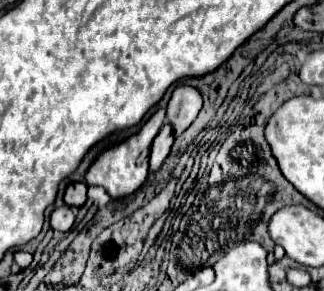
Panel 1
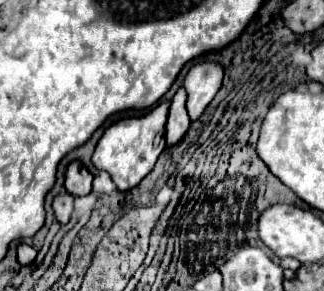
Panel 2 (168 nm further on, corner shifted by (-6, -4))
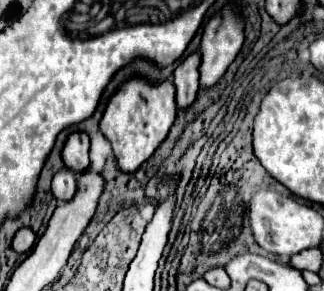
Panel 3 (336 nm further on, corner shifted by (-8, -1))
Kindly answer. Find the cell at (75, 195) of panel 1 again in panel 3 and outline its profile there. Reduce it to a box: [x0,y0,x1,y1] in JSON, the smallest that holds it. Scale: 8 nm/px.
[62,133,90,173]

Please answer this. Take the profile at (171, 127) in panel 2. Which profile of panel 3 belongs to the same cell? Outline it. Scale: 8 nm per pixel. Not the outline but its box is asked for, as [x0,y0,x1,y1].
[174,53,200,111]

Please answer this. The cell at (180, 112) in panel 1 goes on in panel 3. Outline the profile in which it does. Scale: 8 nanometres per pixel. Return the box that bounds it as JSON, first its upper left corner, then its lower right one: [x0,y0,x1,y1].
[200,7,244,87]

